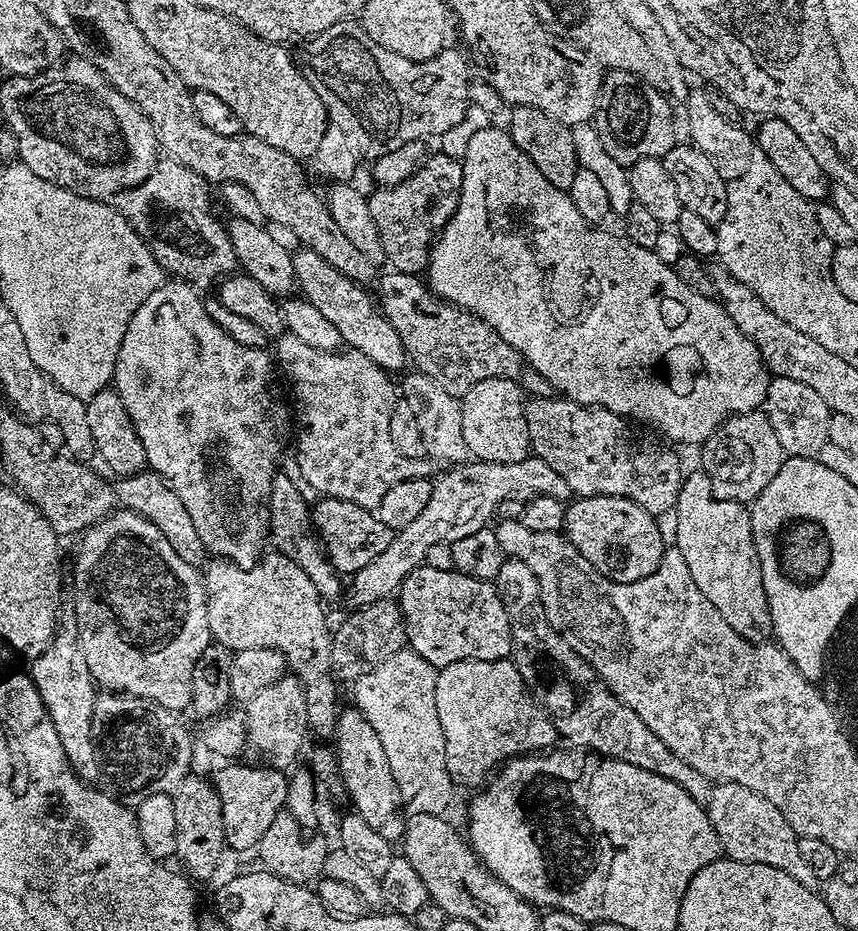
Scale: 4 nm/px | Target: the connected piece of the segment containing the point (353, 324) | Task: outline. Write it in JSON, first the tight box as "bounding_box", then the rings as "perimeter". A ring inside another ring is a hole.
{"bounding_box":[292,246,400,350],"perimeter":[[[307,246],[301,247],[301,252],[297,251],[293,255],[292,261],[296,270],[298,288],[304,299],[314,302],[315,308],[333,326],[337,327],[338,332],[344,338],[344,344],[349,349],[394,348],[396,350],[400,348],[398,330],[394,330],[394,326],[390,326],[390,322],[380,311],[373,293],[369,289],[369,293],[364,289],[367,287],[346,278],[346,274],[334,270],[334,266],[330,266],[330,262],[326,262],[326,258],[322,258],[322,254],[310,250]]]}

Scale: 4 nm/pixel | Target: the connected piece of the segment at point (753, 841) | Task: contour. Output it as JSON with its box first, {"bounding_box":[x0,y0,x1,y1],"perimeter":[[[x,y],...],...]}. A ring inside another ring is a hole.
{"bounding_box":[707,782,816,885],"perimeter":[[[734,782],[713,783],[707,813],[727,859],[774,866],[778,870],[786,870],[786,874],[798,878],[798,882],[815,885],[816,872],[808,865],[808,860],[800,849],[801,837],[796,835],[790,822],[786,822],[782,810],[778,810],[774,802],[762,798],[762,794]]]}

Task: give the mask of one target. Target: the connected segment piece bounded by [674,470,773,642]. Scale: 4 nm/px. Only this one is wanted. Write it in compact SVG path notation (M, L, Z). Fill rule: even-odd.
M697 470L683 477L680 493L676 499L674 517L676 516L676 540L674 546L686 558L690 574L698 585L698 590L714 602L718 614L742 634L744 640L764 642L773 635L772 615L766 598L766 586L762 584L762 566L758 562L758 550L754 546L752 533L752 514L745 505L733 500L723 500L714 494L707 472Z

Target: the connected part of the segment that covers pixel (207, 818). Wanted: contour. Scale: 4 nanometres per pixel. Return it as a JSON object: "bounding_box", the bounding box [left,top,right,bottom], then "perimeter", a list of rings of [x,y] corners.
{"bounding_box":[174,775,226,881],"perimeter":[[[185,775],[183,782],[174,790],[175,822],[178,825],[178,846],[175,859],[184,863],[183,871],[193,881],[208,880],[220,868],[220,859],[226,853],[222,802],[211,779]]]}

